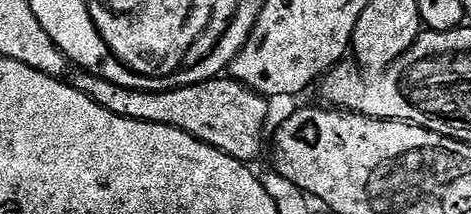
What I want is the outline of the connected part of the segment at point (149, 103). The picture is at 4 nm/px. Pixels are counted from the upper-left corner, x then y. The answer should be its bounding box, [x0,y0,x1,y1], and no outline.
[69,69,268,164]

